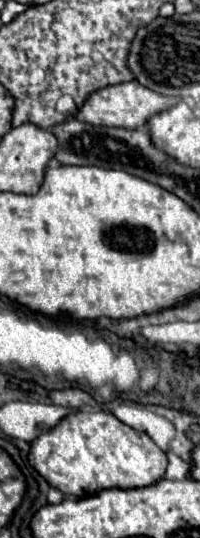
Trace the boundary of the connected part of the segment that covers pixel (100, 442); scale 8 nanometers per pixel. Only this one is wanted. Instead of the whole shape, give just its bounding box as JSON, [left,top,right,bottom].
[31,411,167,499]

